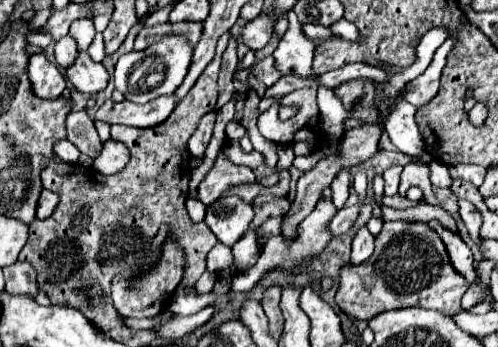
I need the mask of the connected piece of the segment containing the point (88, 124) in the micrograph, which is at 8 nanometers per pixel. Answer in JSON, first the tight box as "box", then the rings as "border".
{"box":[66,112,102,158],"border":[[[70,112],[66,120],[66,138],[78,146],[80,152],[88,154],[90,158],[98,158],[102,152],[102,140],[94,128],[94,120],[82,112]]]}

